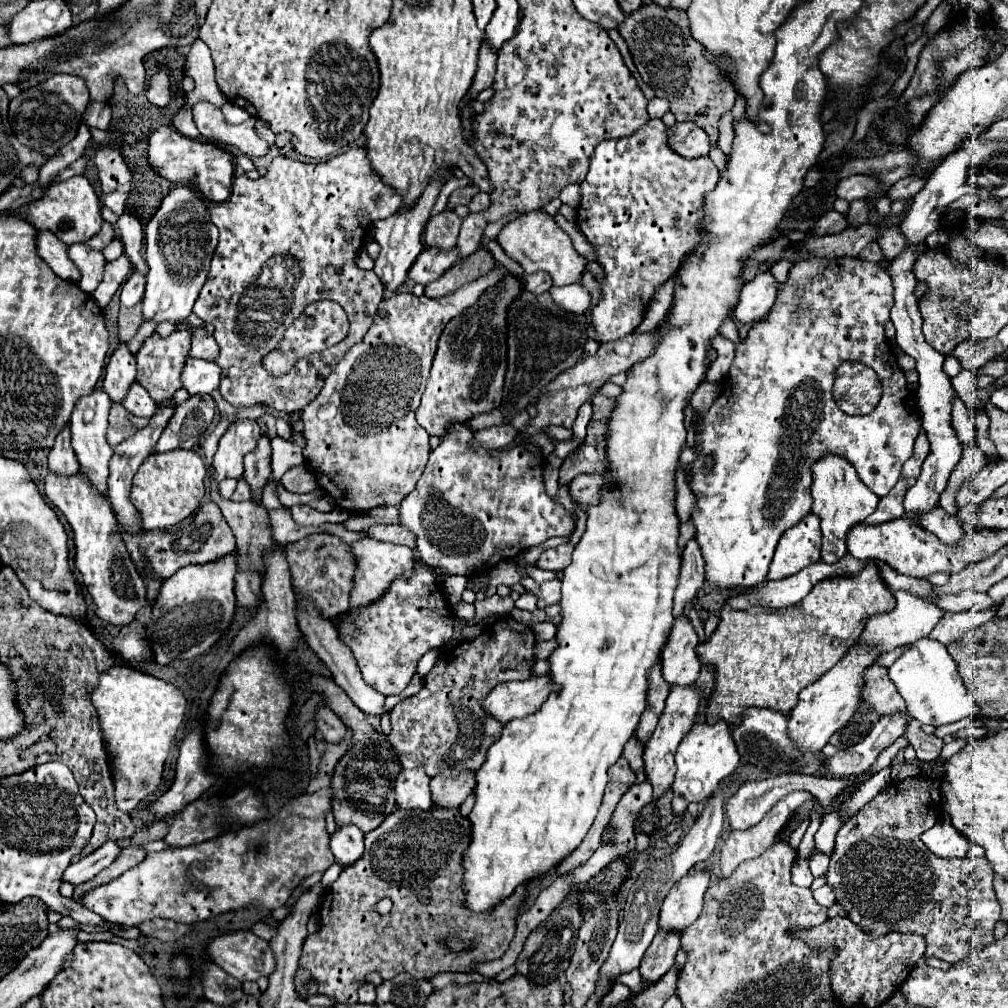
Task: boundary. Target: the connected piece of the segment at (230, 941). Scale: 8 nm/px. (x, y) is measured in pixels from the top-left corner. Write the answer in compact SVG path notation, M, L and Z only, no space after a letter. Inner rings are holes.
M253 932L219 934L205 944L205 952L219 968L241 982L269 976L275 968L269 942Z

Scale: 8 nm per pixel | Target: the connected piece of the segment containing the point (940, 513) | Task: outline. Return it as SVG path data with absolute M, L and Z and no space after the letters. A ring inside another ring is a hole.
M941 506L933 508L929 514L925 514L919 522L925 530L933 532L941 542L955 546L965 536L965 530L959 526L955 516L949 516Z

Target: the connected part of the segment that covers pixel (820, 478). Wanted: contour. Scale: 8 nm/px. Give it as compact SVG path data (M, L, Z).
M825 454L821 460L813 462L813 484L811 484L811 496L813 496L813 512L821 518L821 530L823 530L823 550L821 560L827 564L839 562L841 556L847 554L845 536L847 532L863 522L877 506L877 498L873 494L865 494L865 484L857 478L857 472L853 466L849 466L849 460L841 458L839 454Z

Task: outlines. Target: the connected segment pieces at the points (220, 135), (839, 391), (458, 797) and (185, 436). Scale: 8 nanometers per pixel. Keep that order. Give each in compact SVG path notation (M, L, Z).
M201 100L193 106L193 118L199 132L207 136L211 142L233 146L247 156L263 156L269 150L269 144L257 138L254 117L241 124L231 125L221 114L221 108Z
M845 362L837 368L835 402L845 414L869 414L879 398L881 384L871 368L859 362Z
M445 768L441 774L437 774L431 780L433 804L445 806L445 808L457 808L473 792L475 784L477 784L475 772L469 774L469 770L449 770L449 768Z
M189 396L177 404L167 428L163 430L153 452L167 452L173 448L191 450L199 444L201 434L209 428L215 416L215 400L211 396Z

